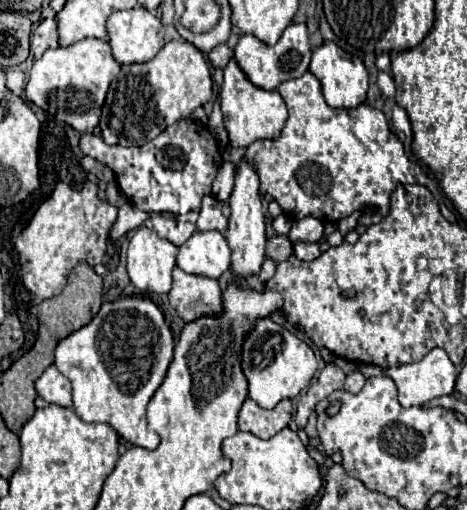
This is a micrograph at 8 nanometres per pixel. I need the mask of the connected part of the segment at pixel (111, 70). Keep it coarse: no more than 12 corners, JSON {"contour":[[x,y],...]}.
{"contour":[[86,38],[34,60],[26,98],[92,132],[120,72]]}

